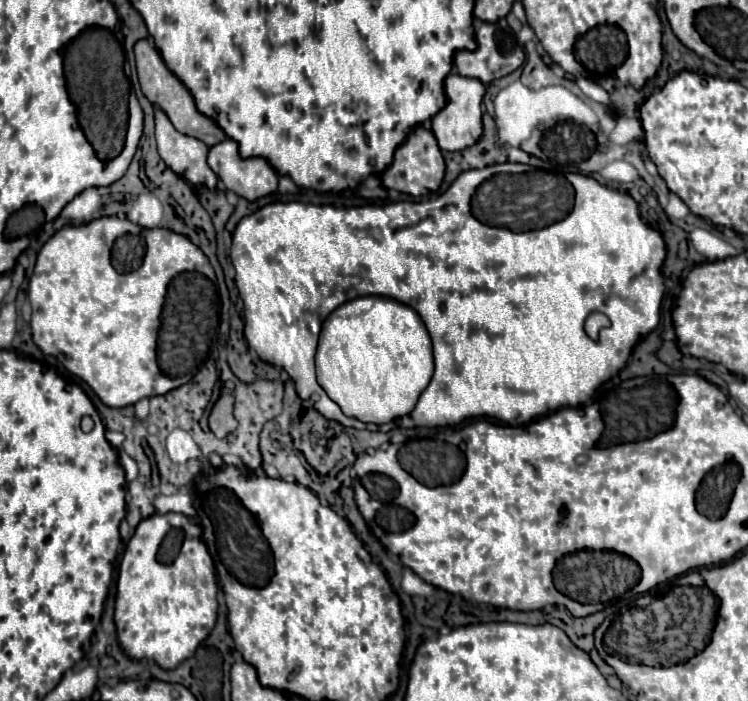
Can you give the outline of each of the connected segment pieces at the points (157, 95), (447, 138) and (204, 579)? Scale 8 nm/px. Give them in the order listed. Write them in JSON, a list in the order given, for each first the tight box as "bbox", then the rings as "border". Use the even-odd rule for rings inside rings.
[{"bbox":[135,40,227,148],"border":[[[139,40],[135,44],[135,58],[137,58],[137,74],[139,74],[139,84],[141,84],[141,90],[145,94],[145,98],[155,104],[159,110],[163,110],[167,114],[167,118],[171,120],[171,124],[181,132],[181,134],[187,134],[187,136],[193,136],[201,142],[205,142],[209,148],[223,142],[227,136],[225,132],[207,116],[203,116],[197,106],[195,106],[195,100],[191,96],[191,92],[183,86],[183,82],[165,66],[159,50],[155,48],[153,40]]]},{"bbox":[431,72,485,152],"border":[[[457,72],[449,74],[445,78],[445,94],[447,94],[447,106],[431,118],[431,130],[439,142],[439,148],[445,152],[457,152],[465,150],[479,142],[483,132],[483,96],[485,96],[485,84],[475,78],[461,76]]]},{"bbox":[115,512,219,668],"border":[[[175,512],[153,514],[145,520],[141,520],[139,526],[135,528],[135,534],[131,536],[131,540],[127,544],[125,556],[121,560],[119,582],[117,582],[115,626],[117,626],[117,636],[119,636],[119,642],[125,650],[125,654],[135,660],[149,658],[149,660],[157,662],[161,668],[175,668],[177,664],[187,660],[187,656],[191,656],[191,652],[195,652],[195,648],[207,638],[207,634],[215,626],[217,606],[219,606],[217,590],[219,590],[219,586],[217,586],[213,558],[207,550],[207,544],[203,540],[203,530],[199,524],[193,524],[187,516],[175,514]],[[171,528],[183,528],[185,540],[183,540],[183,546],[181,546],[177,558],[171,564],[161,564],[157,560],[157,552],[159,552],[163,538],[167,536],[167,532]]]}]

